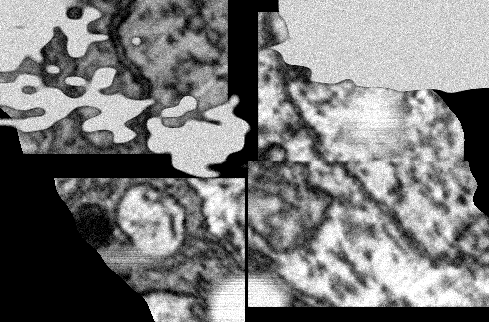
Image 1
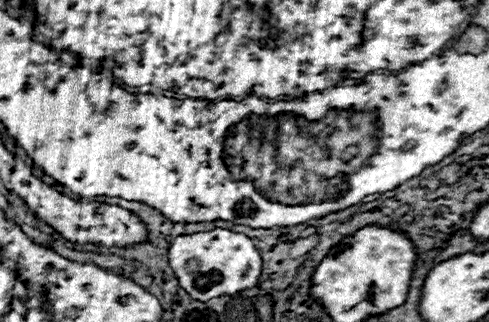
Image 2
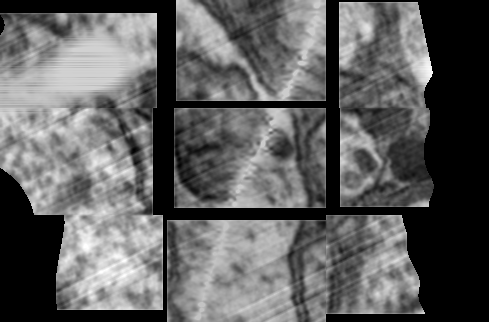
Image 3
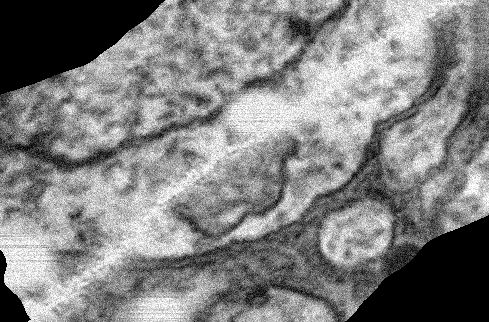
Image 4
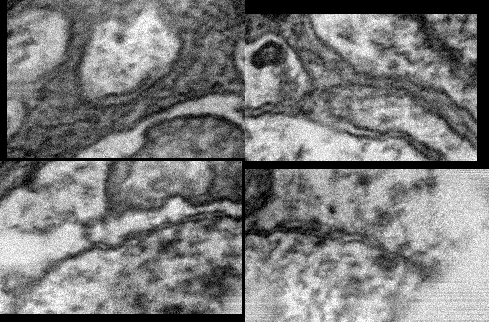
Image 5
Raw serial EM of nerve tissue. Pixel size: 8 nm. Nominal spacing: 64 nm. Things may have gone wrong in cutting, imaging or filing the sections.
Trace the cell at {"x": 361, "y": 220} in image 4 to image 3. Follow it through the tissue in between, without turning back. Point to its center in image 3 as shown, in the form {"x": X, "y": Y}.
{"x": 346, "y": 157}

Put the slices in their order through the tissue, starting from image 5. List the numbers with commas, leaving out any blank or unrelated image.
5, 2, 3, 4, 1

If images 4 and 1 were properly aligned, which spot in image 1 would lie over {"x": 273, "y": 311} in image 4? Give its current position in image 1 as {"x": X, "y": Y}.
{"x": 195, "y": 321}

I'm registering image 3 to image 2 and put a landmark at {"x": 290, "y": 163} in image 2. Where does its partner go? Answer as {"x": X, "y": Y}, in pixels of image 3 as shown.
{"x": 221, "y": 129}

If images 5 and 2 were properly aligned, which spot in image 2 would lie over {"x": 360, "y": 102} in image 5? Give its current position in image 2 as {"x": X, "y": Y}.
{"x": 114, "y": 231}

